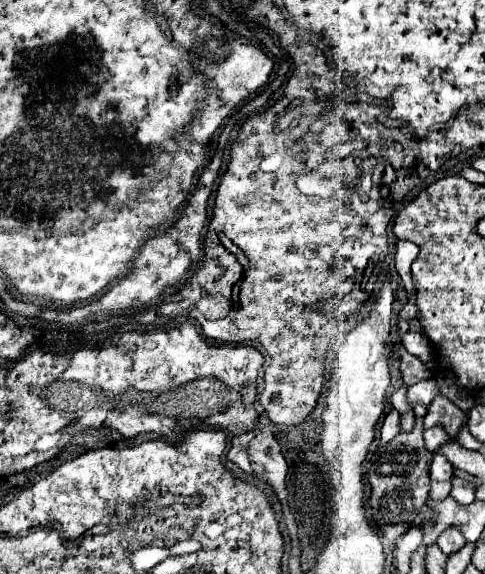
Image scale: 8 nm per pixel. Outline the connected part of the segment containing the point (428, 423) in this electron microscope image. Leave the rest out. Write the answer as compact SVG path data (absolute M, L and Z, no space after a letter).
M442 394L434 398L430 410L424 416L424 426L426 428L432 428L436 424L442 424L452 434L454 440L456 440L456 434L458 434L460 424L464 424L464 422L466 422L466 418L460 412L460 408L452 400L448 400L446 396L442 396Z

